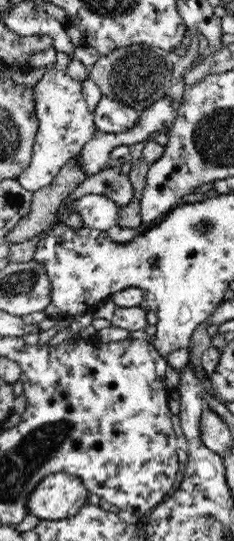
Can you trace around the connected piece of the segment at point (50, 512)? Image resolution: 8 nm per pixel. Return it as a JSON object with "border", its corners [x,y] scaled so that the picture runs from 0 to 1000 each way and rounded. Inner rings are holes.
{"border":[[[274,871],[184,884],[120,922],[120,943],[167,959],[252,963],[329,952],[385,915],[350,885]]]}

